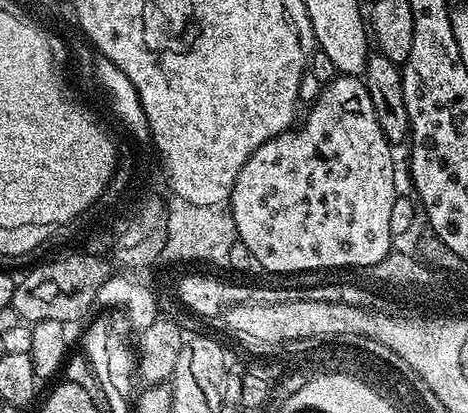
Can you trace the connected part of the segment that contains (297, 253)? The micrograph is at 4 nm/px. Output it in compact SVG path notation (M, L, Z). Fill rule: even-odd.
M335 75L335 80L321 89L318 97L309 105L310 113L302 125L291 127L276 138L264 142L248 158L236 176L236 182L230 191L228 213L234 220L237 239L248 246L250 259L262 261L267 268L281 269L285 274L292 272L314 272L317 268L368 268L384 259L392 251L392 237L388 226L388 217L392 214L392 202L399 195L400 188L394 185L394 152L395 149L384 138L384 130L380 130L380 122L376 122L376 110L372 106L372 98L368 98L365 79L356 76Z

